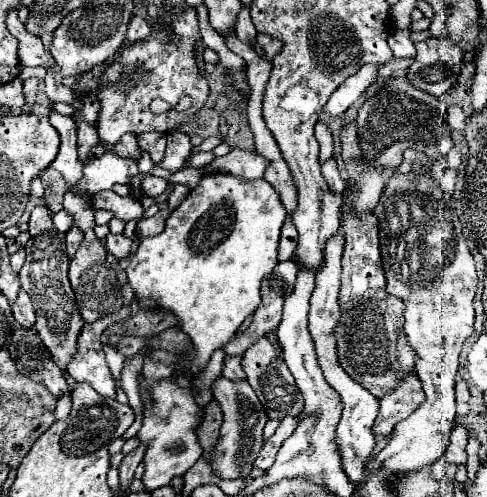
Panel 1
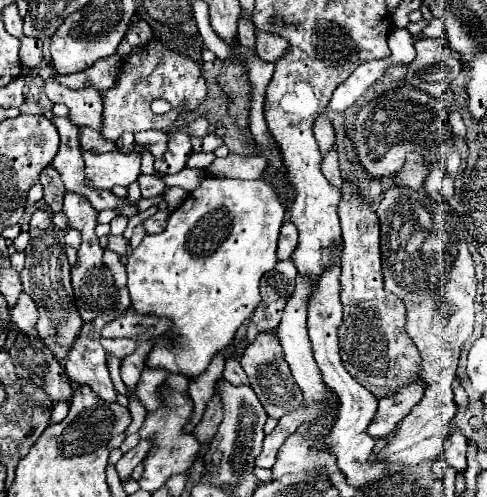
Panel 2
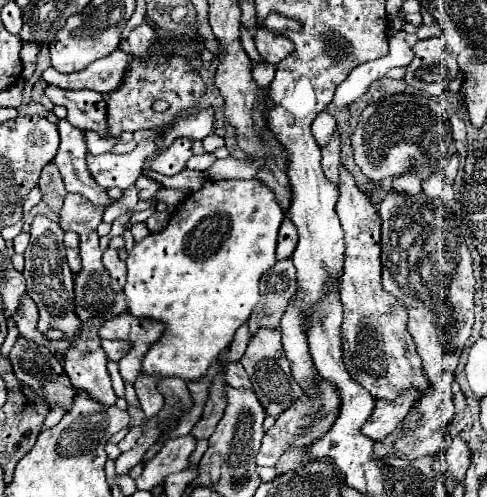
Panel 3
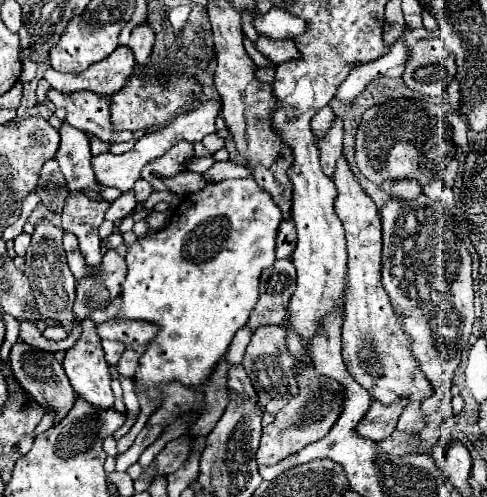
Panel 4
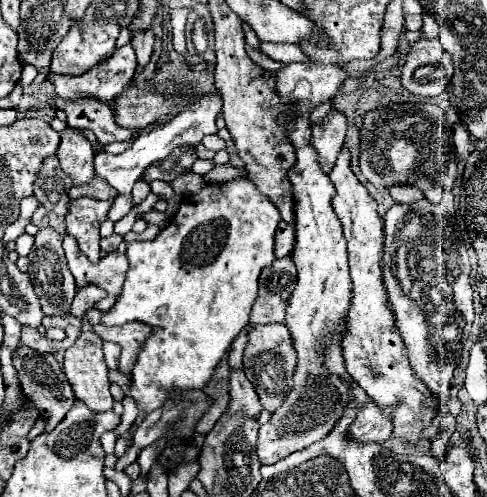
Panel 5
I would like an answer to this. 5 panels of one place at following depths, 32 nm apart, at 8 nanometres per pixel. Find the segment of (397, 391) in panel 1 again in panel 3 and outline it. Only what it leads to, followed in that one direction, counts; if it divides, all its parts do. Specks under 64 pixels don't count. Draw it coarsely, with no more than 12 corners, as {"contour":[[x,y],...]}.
{"contour":[[404,392],[392,402],[376,400],[362,434],[384,440],[416,402],[418,392]]}

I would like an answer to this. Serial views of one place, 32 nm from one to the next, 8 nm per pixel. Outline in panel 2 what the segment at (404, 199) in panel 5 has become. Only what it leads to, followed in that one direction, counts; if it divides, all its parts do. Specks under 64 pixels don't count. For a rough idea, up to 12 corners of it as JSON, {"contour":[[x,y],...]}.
{"contour":[[408,154],[404,170],[394,176],[396,184],[418,190],[424,182],[422,158]]}

